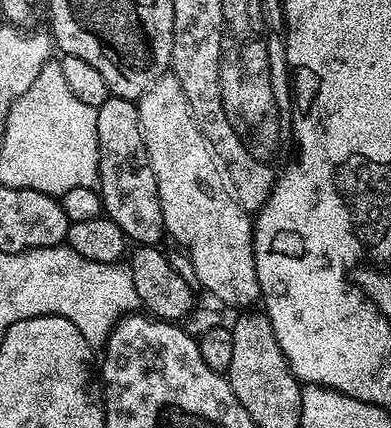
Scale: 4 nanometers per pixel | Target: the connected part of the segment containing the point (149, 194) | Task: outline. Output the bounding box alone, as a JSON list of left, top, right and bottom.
[96,96,166,246]

